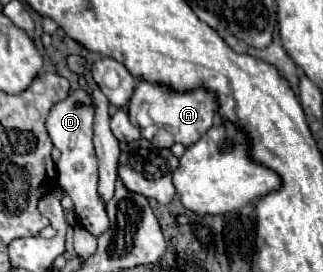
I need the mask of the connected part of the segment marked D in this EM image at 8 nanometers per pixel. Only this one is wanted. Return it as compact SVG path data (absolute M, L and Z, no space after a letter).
M83 87L71 91L63 101L55 103L47 115L47 133L53 145L61 151L61 159L57 163L57 181L73 199L75 213L79 225L89 233L99 237L107 231L109 219L105 213L105 203L97 195L97 155L93 147L93 117L95 103L91 101L91 93Z

